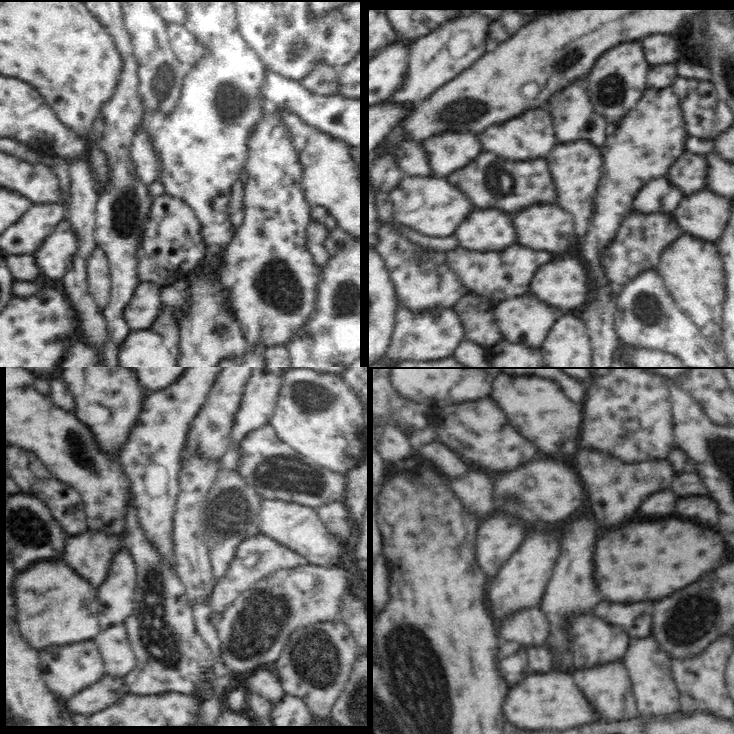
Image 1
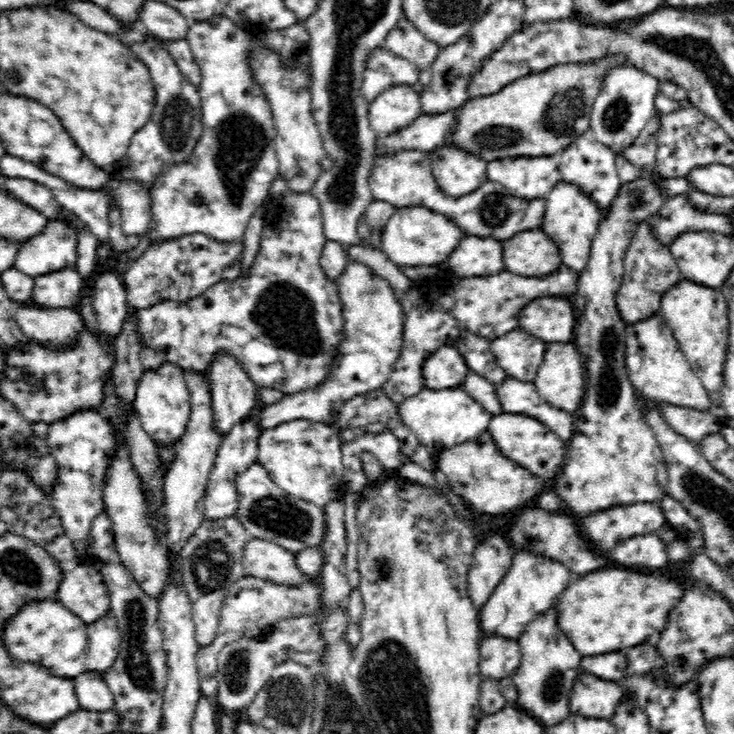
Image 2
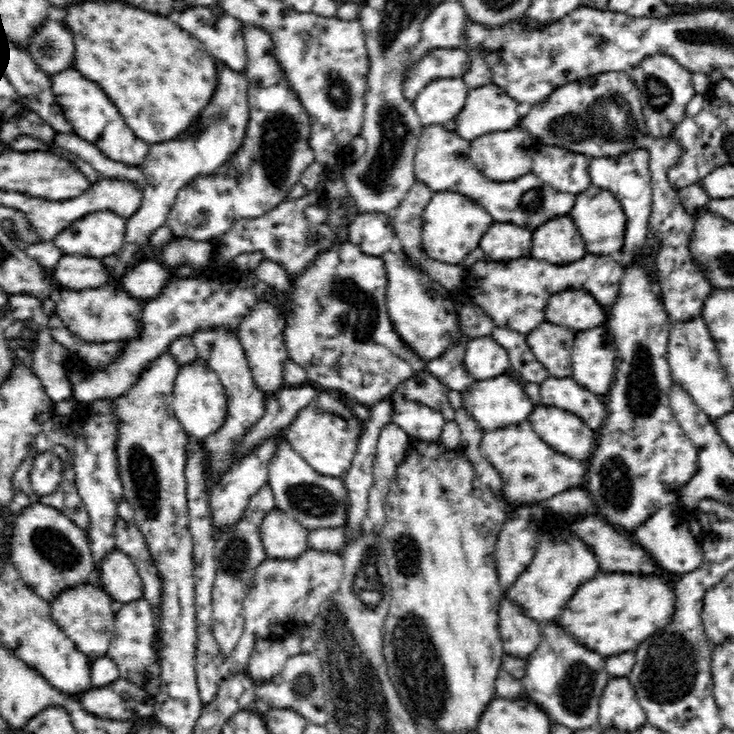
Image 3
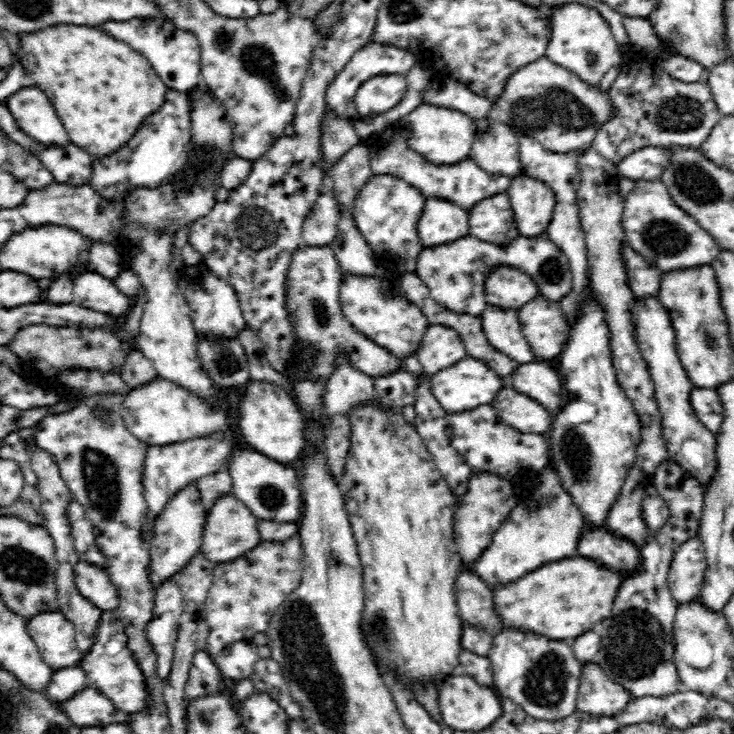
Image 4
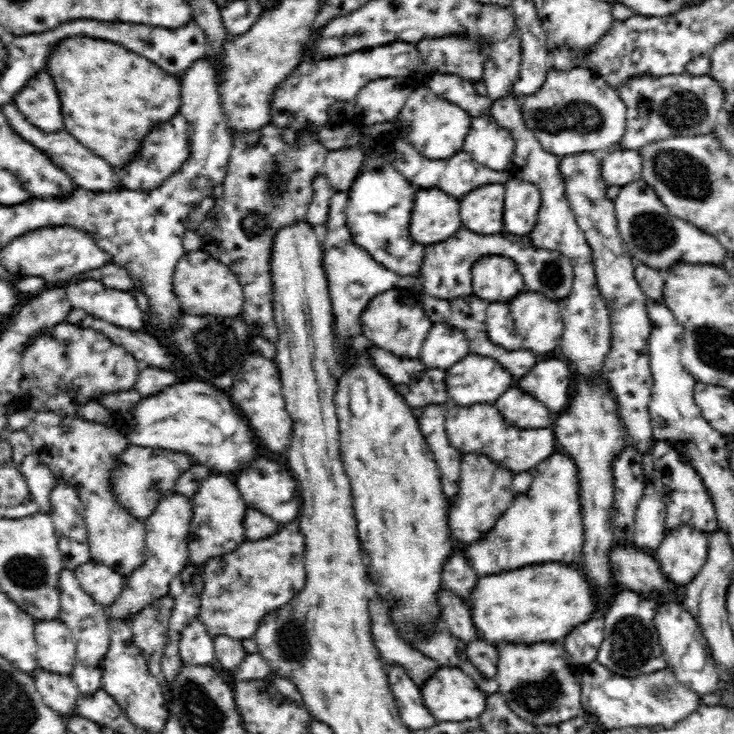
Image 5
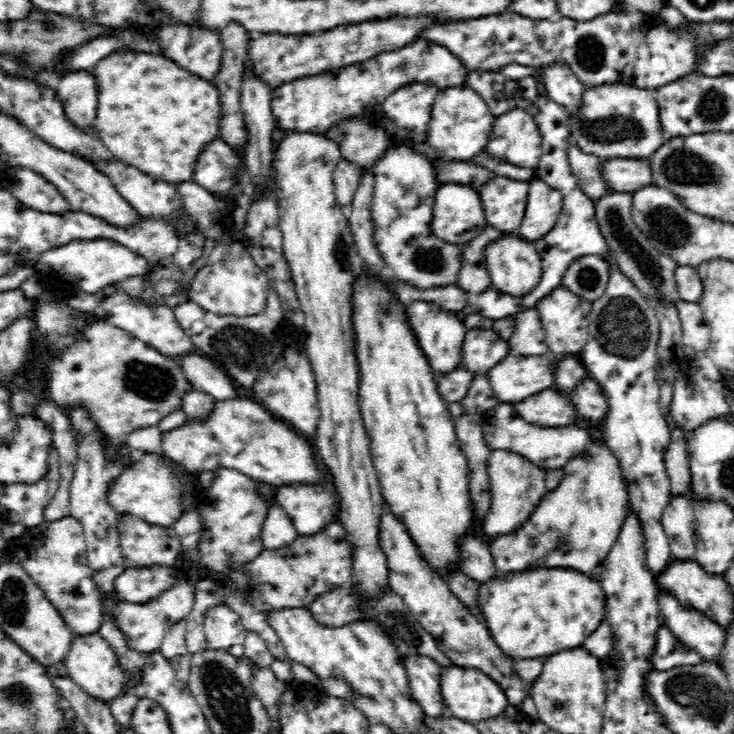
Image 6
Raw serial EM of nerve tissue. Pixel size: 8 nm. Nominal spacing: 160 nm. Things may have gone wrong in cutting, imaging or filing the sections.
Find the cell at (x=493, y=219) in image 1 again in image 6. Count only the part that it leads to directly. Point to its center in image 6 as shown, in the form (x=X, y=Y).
(x=459, y=216)

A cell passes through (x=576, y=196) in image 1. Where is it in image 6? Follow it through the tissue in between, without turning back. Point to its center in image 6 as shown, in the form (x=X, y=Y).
(x=544, y=205)

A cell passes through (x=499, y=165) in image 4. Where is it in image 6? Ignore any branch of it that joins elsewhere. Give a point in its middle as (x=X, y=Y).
(x=516, y=139)

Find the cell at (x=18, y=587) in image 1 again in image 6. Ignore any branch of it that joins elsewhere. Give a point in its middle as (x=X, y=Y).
(x=91, y=662)

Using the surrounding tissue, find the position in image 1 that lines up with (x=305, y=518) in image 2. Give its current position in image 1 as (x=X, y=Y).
(x=316, y=472)

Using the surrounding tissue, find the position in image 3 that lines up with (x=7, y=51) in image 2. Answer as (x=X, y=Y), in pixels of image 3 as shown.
(x=55, y=27)

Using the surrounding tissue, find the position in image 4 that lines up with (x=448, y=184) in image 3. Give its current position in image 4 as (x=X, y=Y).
(x=391, y=176)

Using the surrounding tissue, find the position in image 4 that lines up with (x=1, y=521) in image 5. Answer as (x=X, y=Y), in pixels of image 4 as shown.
(x=1, y=521)

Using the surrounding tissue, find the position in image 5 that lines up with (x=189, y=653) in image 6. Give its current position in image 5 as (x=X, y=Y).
(x=154, y=645)

